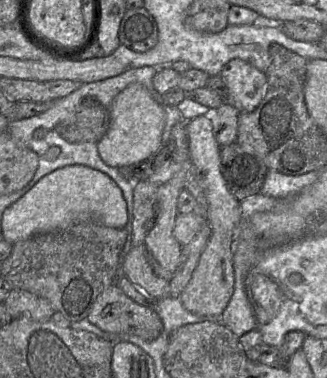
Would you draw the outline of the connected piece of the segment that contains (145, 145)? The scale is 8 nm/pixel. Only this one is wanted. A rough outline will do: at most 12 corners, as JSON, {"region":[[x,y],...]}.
{"region":[[140,83],[109,107],[97,143],[111,167],[162,147],[165,111]]}

